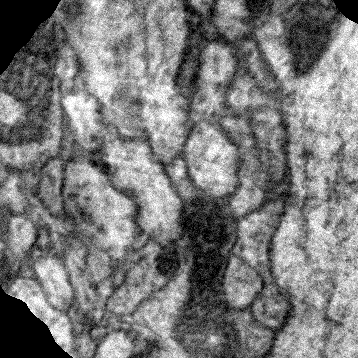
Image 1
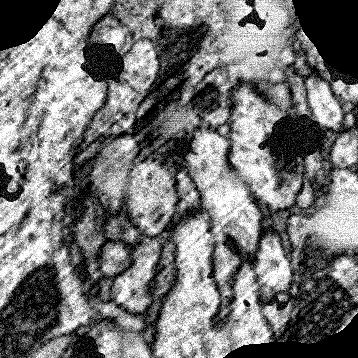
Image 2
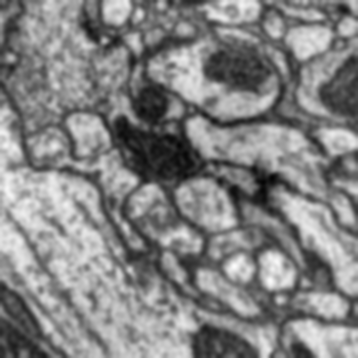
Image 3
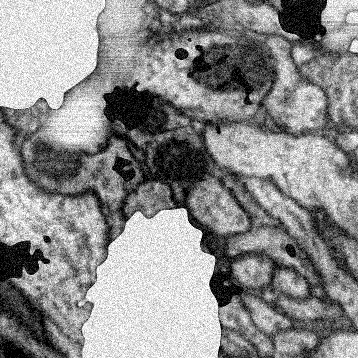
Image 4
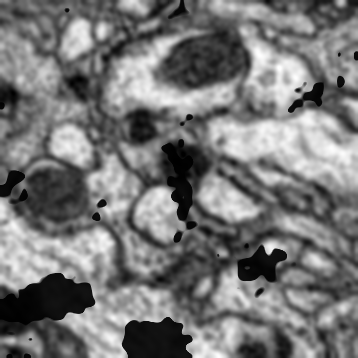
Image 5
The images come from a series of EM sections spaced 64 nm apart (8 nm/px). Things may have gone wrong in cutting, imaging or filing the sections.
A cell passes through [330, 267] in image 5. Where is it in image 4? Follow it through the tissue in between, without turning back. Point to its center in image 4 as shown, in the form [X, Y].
[286, 280]

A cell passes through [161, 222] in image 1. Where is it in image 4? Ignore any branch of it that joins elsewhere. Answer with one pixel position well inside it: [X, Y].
[308, 167]

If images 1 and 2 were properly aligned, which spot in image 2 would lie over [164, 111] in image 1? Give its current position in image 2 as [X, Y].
[190, 248]

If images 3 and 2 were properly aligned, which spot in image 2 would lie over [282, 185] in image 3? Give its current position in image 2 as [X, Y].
[209, 254]

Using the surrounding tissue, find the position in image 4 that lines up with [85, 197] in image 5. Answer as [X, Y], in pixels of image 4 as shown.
[83, 176]

